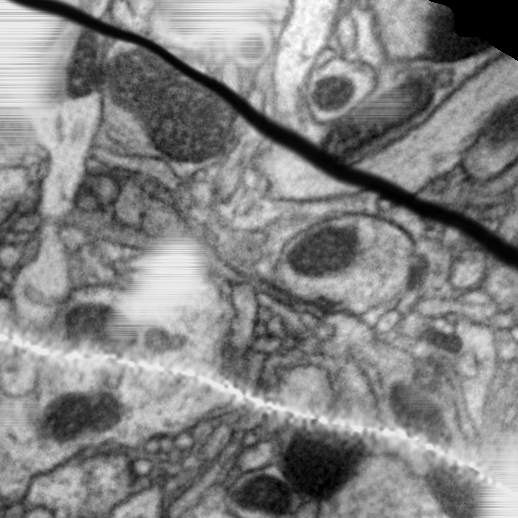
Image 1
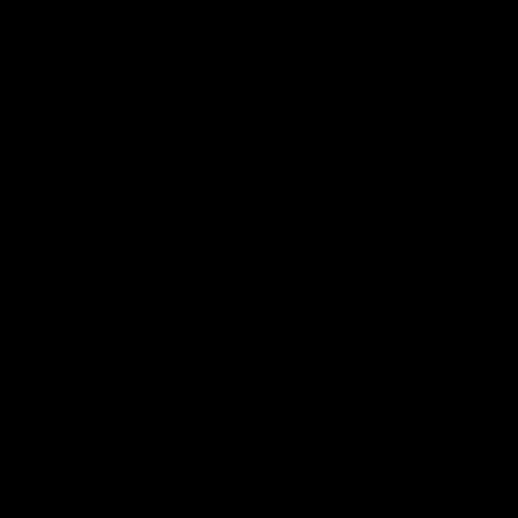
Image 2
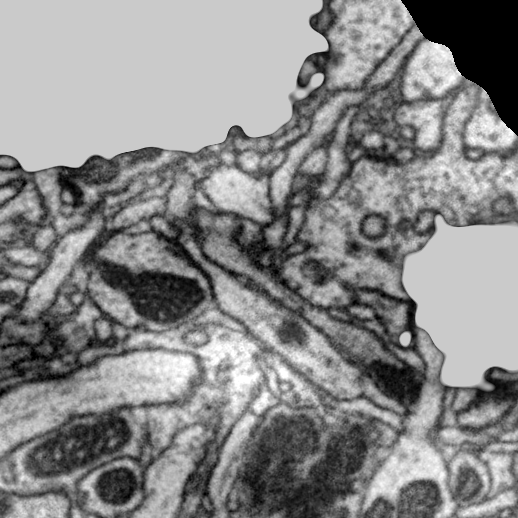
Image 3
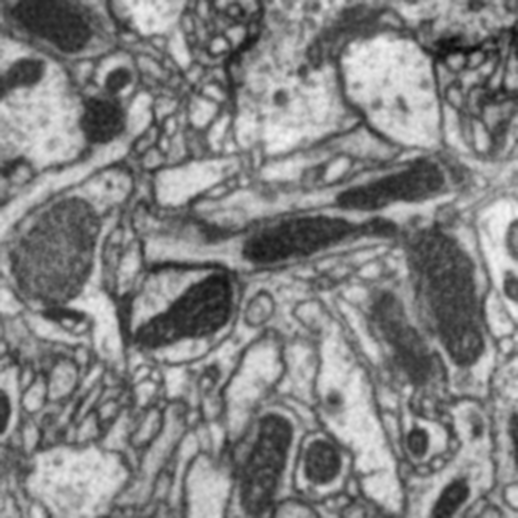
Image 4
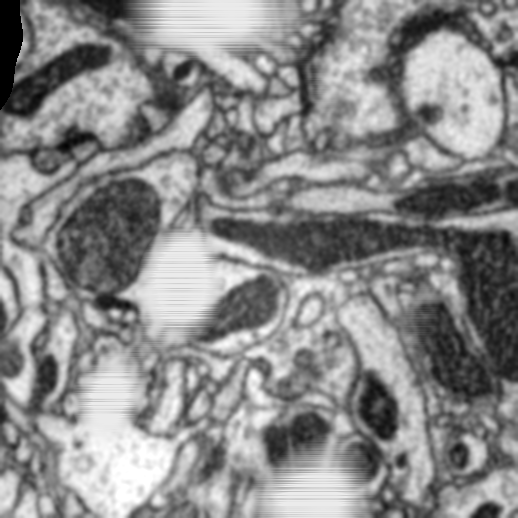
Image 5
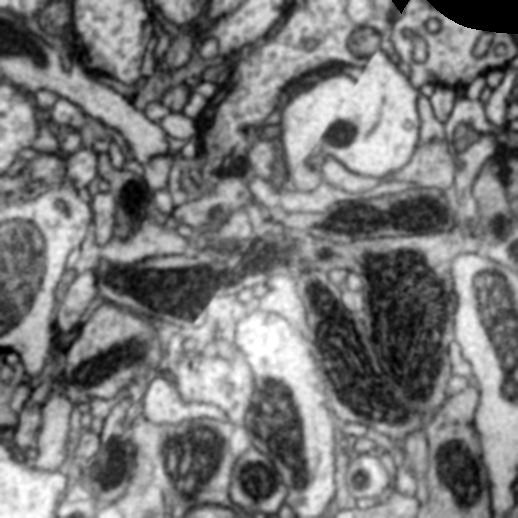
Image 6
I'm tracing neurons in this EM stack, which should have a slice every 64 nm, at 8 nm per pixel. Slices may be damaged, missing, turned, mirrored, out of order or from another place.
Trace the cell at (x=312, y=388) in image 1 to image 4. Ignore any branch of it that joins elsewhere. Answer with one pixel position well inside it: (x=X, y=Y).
(x=173, y=187)

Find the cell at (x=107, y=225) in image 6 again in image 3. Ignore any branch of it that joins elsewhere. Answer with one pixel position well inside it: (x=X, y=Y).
(x=248, y=160)

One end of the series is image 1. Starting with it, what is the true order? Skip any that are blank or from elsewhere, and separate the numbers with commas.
1, 3, 4, 5, 6

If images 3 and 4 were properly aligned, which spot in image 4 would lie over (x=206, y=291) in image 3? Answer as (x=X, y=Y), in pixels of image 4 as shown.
(x=229, y=270)

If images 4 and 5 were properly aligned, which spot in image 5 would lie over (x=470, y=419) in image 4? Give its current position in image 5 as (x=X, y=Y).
(x=512, y=435)

